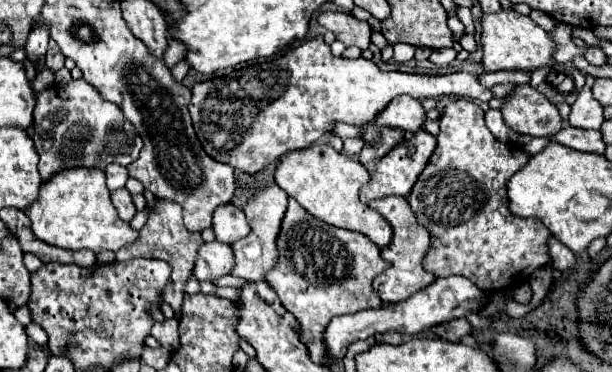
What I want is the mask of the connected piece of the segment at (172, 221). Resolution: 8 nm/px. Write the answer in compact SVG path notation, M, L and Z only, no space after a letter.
M156 199L154 205L150 207L150 215L148 215L148 221L146 221L144 229L138 233L138 239L132 245L122 247L120 251L116 251L116 261L128 261L132 257L146 257L146 259L162 259L162 261L166 261L172 267L172 273L170 273L168 285L160 291L160 297L174 311L180 311L182 309L182 297L184 297L182 285L192 275L198 245L202 245L202 237L200 237L200 233L192 233L192 231L188 231L184 227L184 223L182 223L182 207L176 201Z

